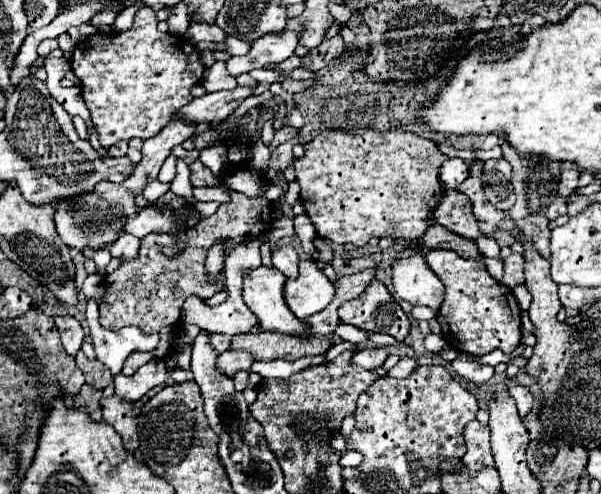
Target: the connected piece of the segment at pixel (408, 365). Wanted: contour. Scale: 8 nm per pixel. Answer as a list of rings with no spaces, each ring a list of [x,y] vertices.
[[[403,357],[393,369],[389,369],[389,375],[391,377],[399,377],[399,379],[405,379],[413,373],[413,369],[417,367],[417,361],[415,359],[409,359],[409,357]]]

